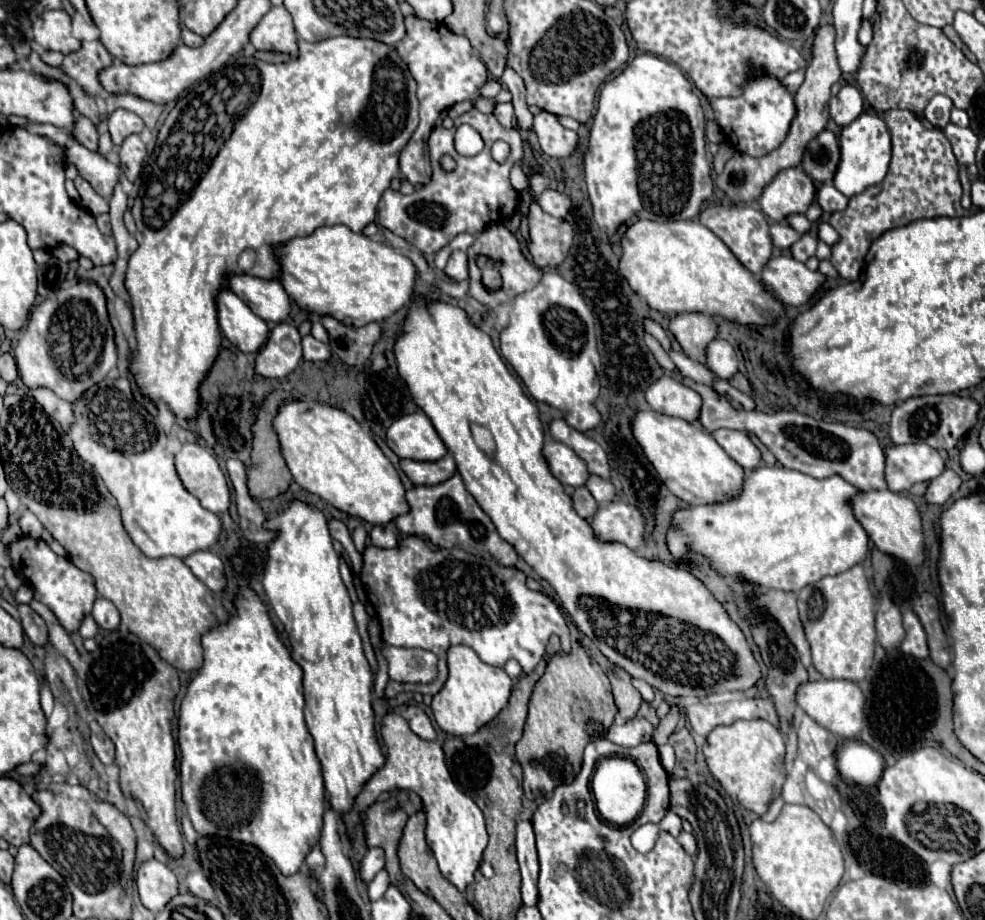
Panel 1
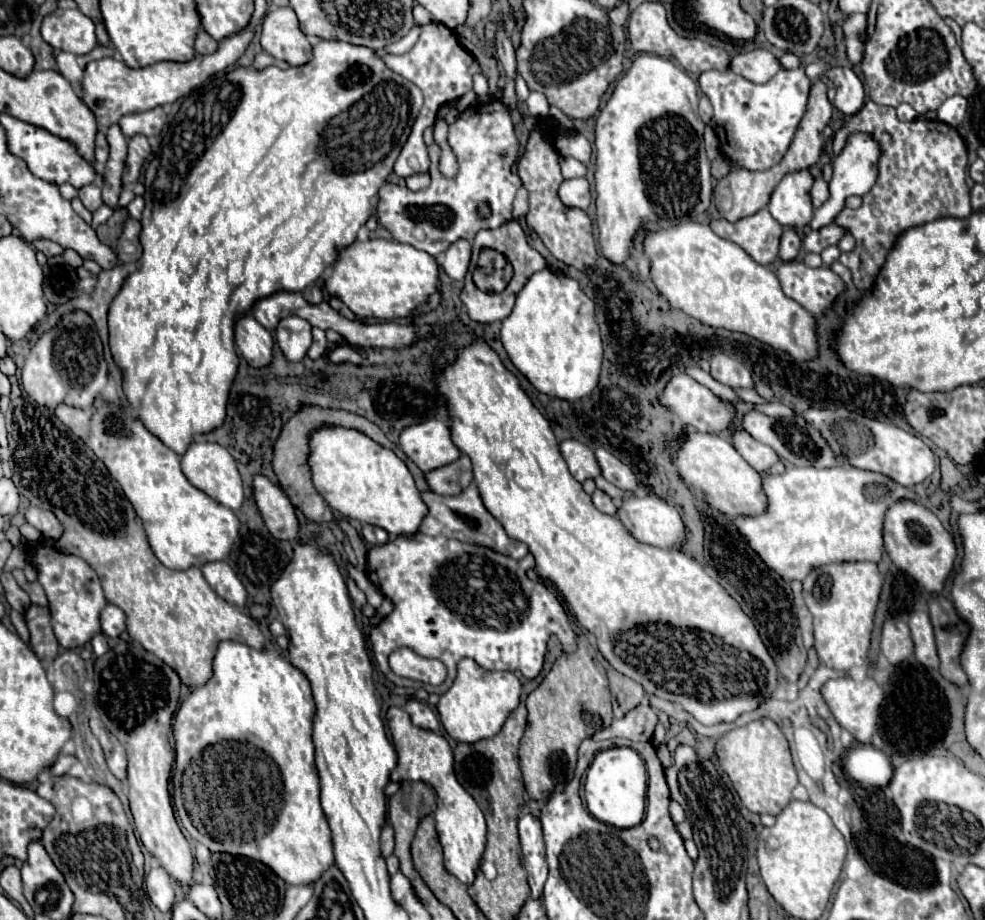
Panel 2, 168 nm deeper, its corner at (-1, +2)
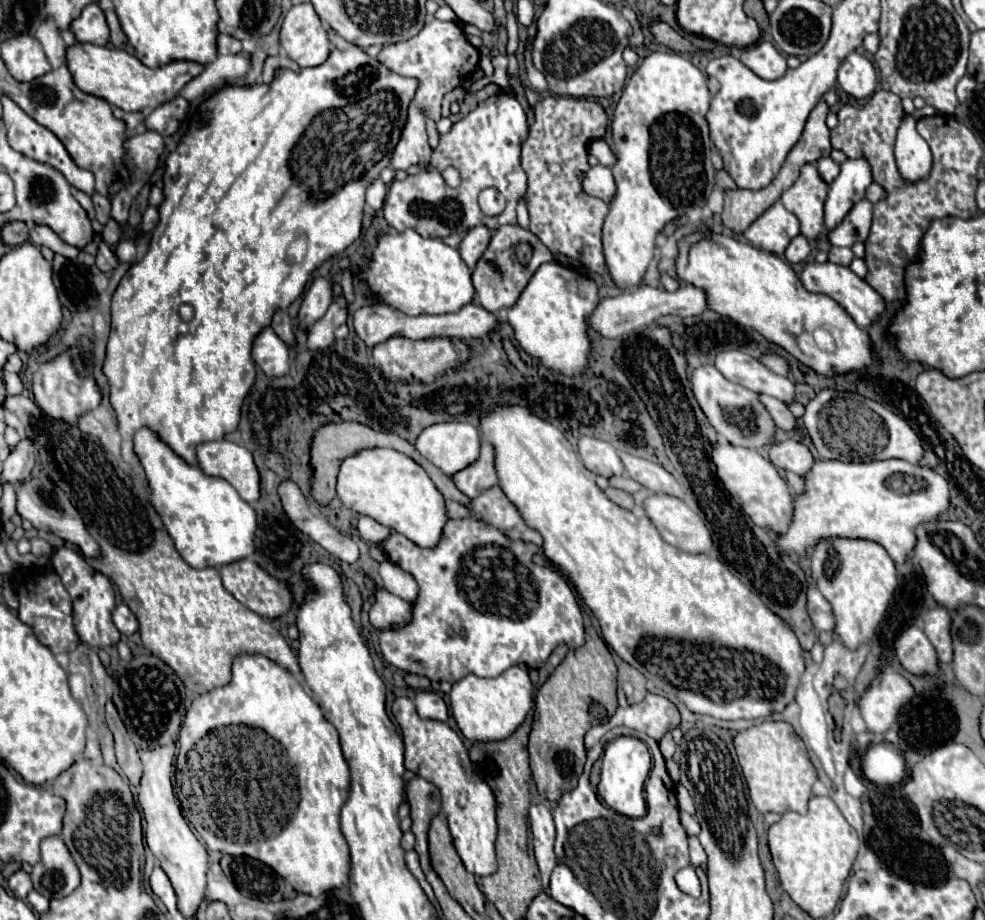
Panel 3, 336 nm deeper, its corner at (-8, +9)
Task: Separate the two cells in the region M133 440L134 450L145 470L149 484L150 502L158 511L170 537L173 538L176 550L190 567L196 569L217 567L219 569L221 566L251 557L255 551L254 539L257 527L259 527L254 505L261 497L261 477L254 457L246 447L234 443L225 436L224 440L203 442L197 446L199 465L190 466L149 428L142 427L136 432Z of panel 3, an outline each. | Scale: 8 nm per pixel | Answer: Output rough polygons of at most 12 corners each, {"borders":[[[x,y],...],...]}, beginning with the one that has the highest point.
{"borders":[[[149,428],[149,497],[192,568],[255,551],[257,511]],[[224,436],[197,446],[206,476],[223,478],[251,505],[261,497],[252,453]]]}

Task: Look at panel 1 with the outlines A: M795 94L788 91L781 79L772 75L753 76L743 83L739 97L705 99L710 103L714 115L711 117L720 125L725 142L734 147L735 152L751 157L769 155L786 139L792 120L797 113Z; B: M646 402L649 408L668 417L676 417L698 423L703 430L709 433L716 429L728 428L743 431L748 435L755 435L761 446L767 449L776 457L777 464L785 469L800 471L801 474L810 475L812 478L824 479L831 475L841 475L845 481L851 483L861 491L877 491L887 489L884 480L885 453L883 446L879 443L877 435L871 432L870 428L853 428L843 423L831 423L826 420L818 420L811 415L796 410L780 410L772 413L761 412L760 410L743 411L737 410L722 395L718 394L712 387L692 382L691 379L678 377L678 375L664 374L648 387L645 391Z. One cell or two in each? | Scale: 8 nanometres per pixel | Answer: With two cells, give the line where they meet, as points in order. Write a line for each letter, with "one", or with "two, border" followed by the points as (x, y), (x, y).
A: one
B: two, border (681, 379), (682, 382), (691, 386), (701, 398), (702, 404), (698, 422)

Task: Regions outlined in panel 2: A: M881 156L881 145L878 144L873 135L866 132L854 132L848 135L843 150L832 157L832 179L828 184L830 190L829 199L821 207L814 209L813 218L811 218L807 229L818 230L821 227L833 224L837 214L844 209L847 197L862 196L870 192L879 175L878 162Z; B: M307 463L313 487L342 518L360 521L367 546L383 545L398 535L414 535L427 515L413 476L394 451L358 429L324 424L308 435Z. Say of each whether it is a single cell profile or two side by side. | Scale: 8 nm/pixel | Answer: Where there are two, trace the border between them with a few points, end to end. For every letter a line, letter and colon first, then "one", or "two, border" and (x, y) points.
A: one
B: two, border (363, 524), (380, 526), (392, 537)

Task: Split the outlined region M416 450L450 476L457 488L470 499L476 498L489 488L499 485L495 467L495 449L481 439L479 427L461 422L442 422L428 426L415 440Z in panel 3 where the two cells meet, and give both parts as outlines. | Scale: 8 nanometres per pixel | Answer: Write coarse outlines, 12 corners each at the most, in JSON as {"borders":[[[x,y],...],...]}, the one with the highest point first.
{"borders":[[[442,422],[415,446],[451,477],[477,461],[477,426]],[[482,441],[480,457],[451,476],[470,499],[499,485],[495,449]]]}

